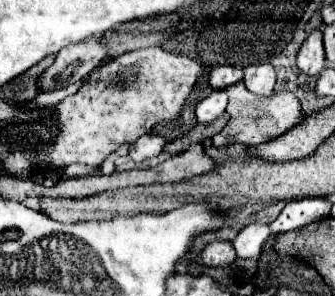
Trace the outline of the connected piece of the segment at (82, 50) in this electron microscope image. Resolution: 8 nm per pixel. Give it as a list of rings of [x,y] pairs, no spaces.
[[[99,38],[67,46],[55,56],[55,62],[37,78],[39,92],[55,92],[67,88],[87,76],[97,64],[107,58],[107,46]]]

